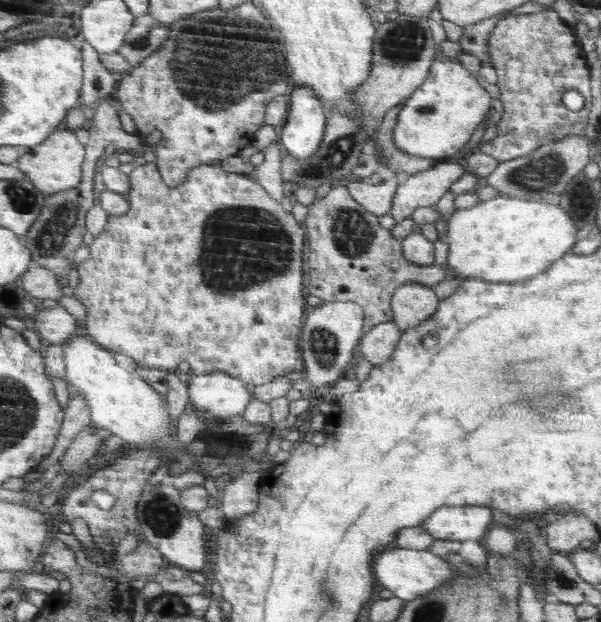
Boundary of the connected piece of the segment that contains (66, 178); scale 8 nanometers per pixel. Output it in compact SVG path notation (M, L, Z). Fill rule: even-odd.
M73 130L55 132L49 140L31 148L17 163L19 169L27 173L28 178L48 195L59 194L79 188L84 181L84 169L88 146L83 145Z

